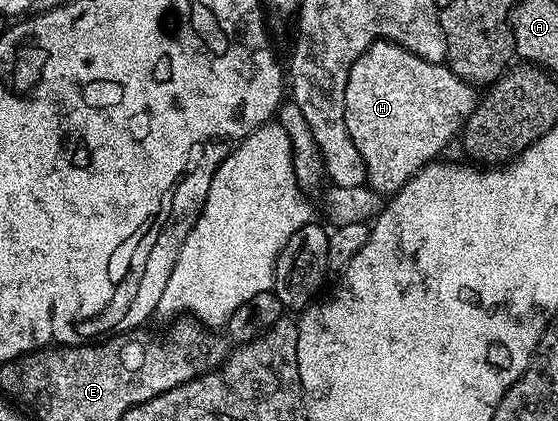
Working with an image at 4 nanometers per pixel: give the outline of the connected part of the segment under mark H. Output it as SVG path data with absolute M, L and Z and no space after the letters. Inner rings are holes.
M374 41L371 43L364 51L364 55L360 55L360 59L356 59L356 63L352 63L352 67L348 71L348 83L344 87L344 123L348 127L348 135L352 139L356 151L360 151L360 157L364 159L366 184L376 190L377 193L393 195L404 187L404 183L408 183L408 179L415 177L425 165L441 158L445 154L442 152L449 147L450 140L453 137L455 140L461 134L467 119L470 118L472 111L477 107L480 97L479 94L474 93L477 93L475 86L471 85L469 81L457 77L450 70L449 65L445 63L432 63L428 59L420 59L420 55L400 47L394 41Z

